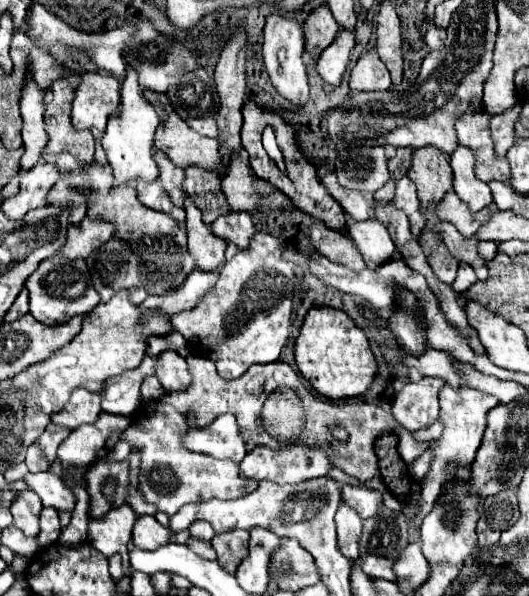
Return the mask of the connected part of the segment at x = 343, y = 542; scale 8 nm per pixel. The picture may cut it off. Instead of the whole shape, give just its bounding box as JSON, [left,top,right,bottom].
[336,502,362,560]

